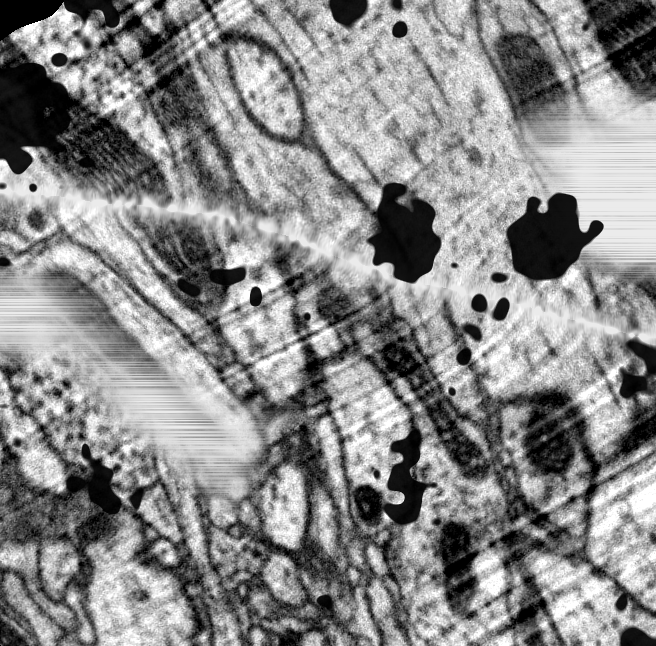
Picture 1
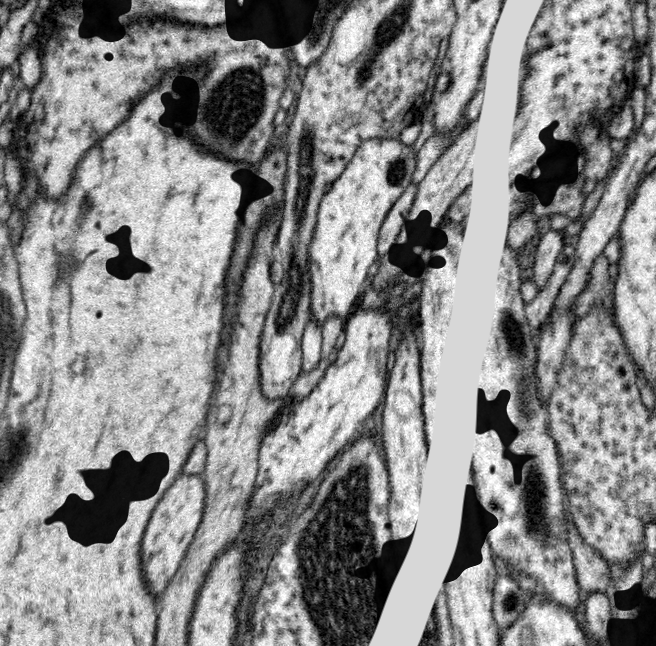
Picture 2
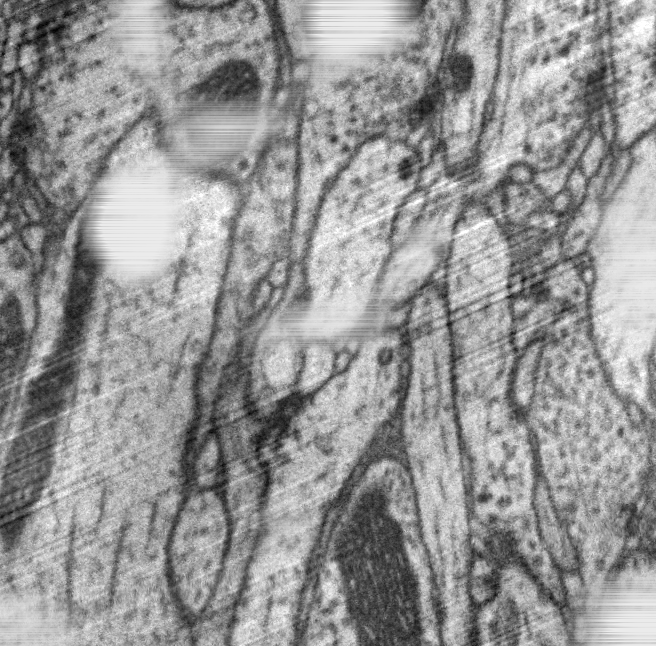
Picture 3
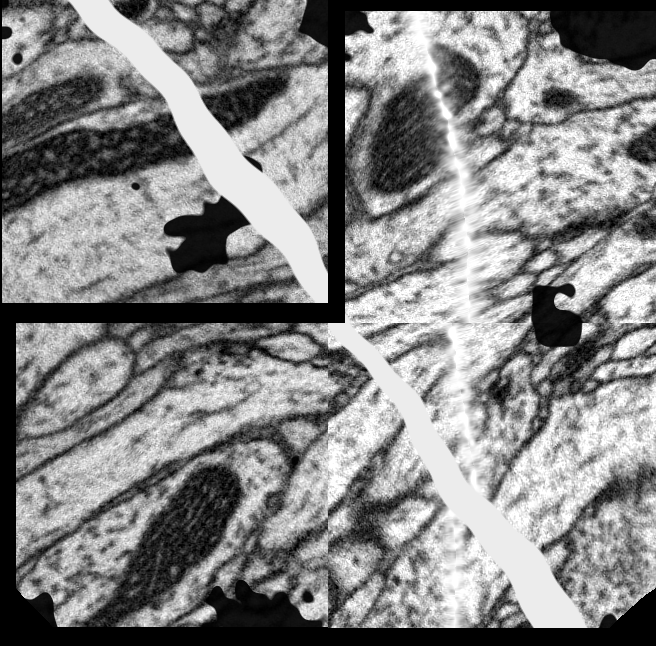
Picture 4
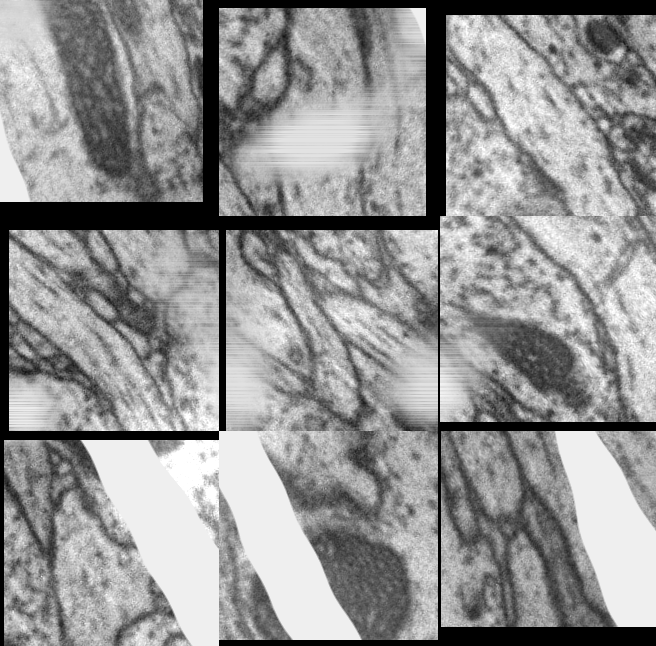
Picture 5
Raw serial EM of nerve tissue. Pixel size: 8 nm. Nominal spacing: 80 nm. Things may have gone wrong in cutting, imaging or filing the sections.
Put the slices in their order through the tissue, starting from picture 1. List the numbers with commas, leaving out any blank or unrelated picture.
1, 2, 3, 4, 5

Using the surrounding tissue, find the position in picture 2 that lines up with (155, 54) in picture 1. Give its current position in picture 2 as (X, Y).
(226, 621)

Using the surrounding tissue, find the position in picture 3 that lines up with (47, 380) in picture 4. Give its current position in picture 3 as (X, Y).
(164, 578)

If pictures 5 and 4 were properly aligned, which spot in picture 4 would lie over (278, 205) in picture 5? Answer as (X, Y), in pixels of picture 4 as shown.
(396, 326)

